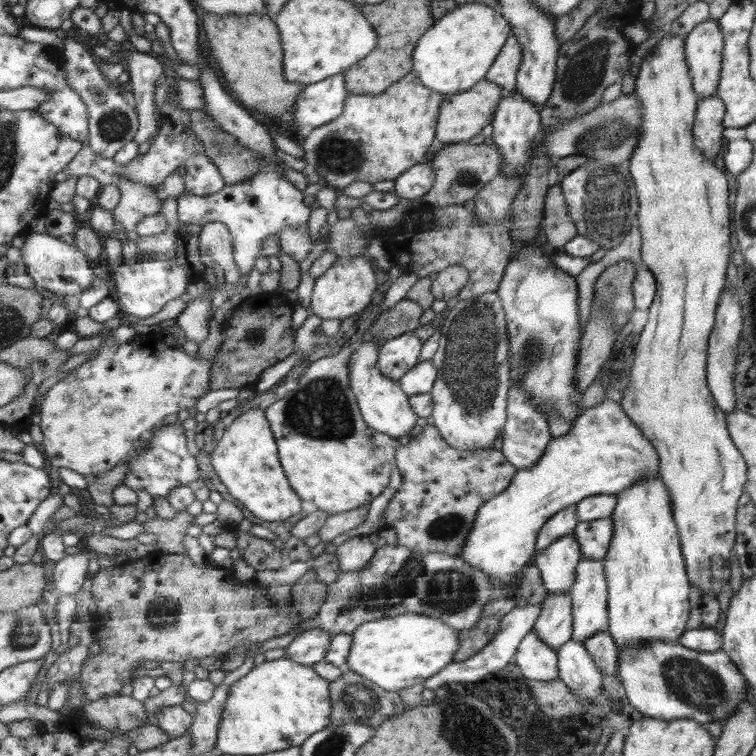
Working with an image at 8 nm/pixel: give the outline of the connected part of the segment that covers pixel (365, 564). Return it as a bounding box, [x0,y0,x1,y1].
[335,536,376,572]

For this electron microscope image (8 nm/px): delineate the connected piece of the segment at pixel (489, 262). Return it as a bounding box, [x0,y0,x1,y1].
[403,205,514,300]

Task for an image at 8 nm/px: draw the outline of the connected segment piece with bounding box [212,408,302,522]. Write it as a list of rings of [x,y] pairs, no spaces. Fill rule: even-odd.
[[[250,408],[241,415],[231,415],[222,434],[220,442],[217,444],[215,451],[212,454],[212,464],[215,470],[228,488],[228,492],[241,502],[254,516],[268,522],[276,522],[280,520],[290,519],[290,516],[300,512],[300,496],[292,490],[286,473],[279,462],[276,440],[270,424],[264,418],[264,410],[260,408]]]

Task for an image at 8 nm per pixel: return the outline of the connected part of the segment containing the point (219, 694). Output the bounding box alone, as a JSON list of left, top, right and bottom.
[191,685,230,755]

